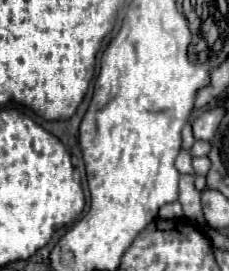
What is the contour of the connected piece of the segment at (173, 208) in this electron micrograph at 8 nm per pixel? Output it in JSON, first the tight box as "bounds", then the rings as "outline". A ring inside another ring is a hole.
{"bounds":[159,201,183,219],"outline":[[[175,201],[175,203],[169,203],[169,205],[163,205],[159,209],[159,217],[161,219],[179,219],[183,213],[181,213],[181,203]]]}

